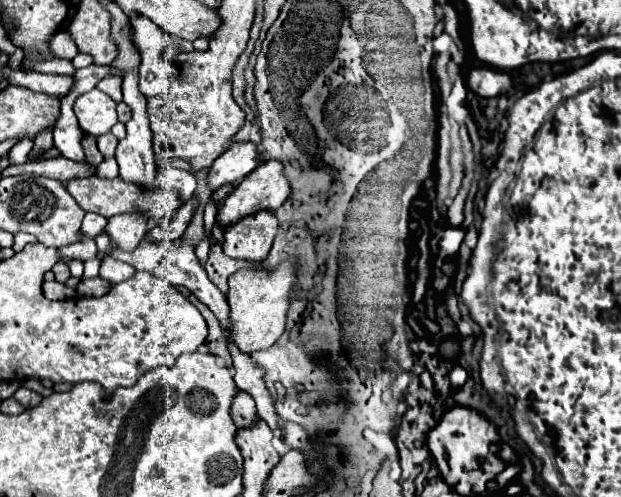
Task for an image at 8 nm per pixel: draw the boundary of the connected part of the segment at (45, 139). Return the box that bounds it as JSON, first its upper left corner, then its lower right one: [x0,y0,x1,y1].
[31,131,54,154]

